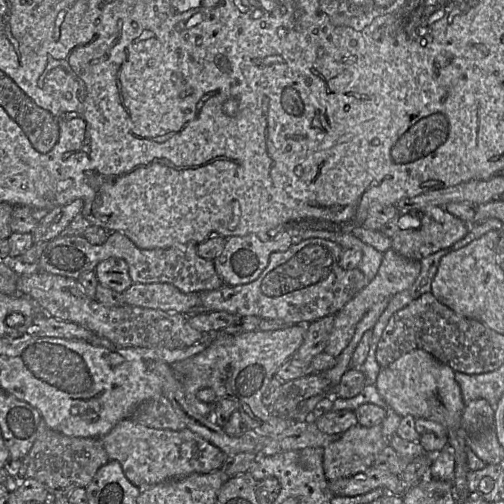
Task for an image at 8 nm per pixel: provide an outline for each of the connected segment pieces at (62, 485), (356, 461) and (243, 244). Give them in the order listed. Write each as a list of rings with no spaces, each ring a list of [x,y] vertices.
[[[41,419],[41,421],[37,427],[36,439],[35,439],[31,449],[29,450],[29,453],[21,460],[21,466],[19,469],[18,477],[15,479],[16,479],[16,482],[18,482],[20,480],[32,478],[32,479],[35,479],[35,480],[41,482],[42,484],[44,484],[46,486],[47,490],[49,491],[50,499],[48,502],[51,502],[51,498],[54,495],[67,495],[74,488],[85,488],[91,482],[91,480],[93,479],[93,477],[95,476],[95,474],[97,473],[99,468],[102,467],[103,465],[105,465],[108,461],[109,461],[109,457],[101,443],[100,438],[68,437],[68,436],[65,436],[63,434],[60,434],[58,432],[51,430],[50,428],[48,428],[48,426],[45,424],[45,422]]]
[[[381,424],[352,426],[324,448],[323,469],[327,481],[365,471],[387,444]]]
[[[291,226],[267,241],[255,234],[232,236],[226,238],[223,251],[213,259],[214,267],[224,284],[247,284],[261,275],[273,252],[286,251],[292,243]]]

